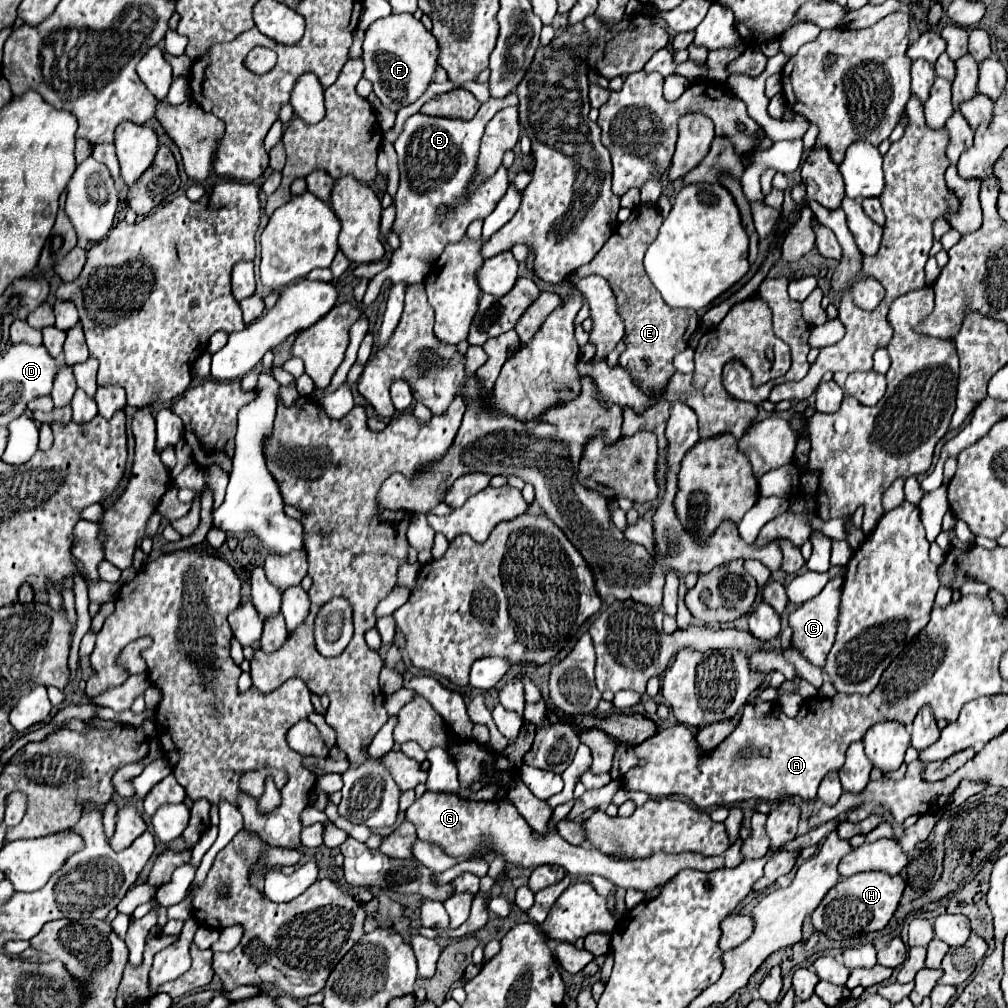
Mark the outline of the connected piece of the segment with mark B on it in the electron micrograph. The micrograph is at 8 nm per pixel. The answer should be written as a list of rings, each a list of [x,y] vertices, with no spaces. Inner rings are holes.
[[[512,92],[505,98],[490,98],[481,104],[475,118],[469,122],[465,120],[451,120],[451,118],[437,118],[425,116],[421,112],[409,116],[403,124],[403,132],[395,140],[395,152],[399,156],[399,170],[401,180],[395,194],[397,218],[393,230],[401,238],[401,248],[393,252],[391,264],[387,270],[381,272],[383,282],[409,282],[417,284],[425,280],[425,272],[429,272],[431,264],[437,256],[441,256],[443,248],[449,242],[461,240],[467,226],[477,218],[487,218],[497,202],[505,196],[509,188],[507,168],[497,168],[497,172],[485,180],[475,190],[469,188],[471,178],[477,170],[477,156],[481,136],[485,132],[485,124],[503,108],[518,104],[517,95]],[[441,206],[449,206],[447,214],[439,214]]]

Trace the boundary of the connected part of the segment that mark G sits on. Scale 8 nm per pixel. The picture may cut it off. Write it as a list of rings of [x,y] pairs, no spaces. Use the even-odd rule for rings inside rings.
[[[425,792],[419,800],[415,800],[413,806],[407,810],[407,820],[413,822],[417,828],[419,840],[443,844],[445,852],[449,856],[461,856],[471,858],[483,850],[491,850],[497,856],[503,856],[507,862],[529,866],[541,866],[541,864],[557,864],[565,868],[571,876],[587,876],[587,874],[599,874],[607,880],[611,880],[617,888],[635,888],[641,892],[649,892],[657,888],[659,884],[665,886],[673,876],[677,876],[681,870],[701,870],[711,872],[719,868],[735,868],[743,862],[741,856],[741,838],[735,846],[727,848],[721,856],[701,856],[701,854],[685,854],[685,856],[673,856],[667,852],[655,852],[649,858],[615,858],[609,854],[599,852],[593,846],[569,846],[561,836],[553,836],[553,824],[549,824],[549,836],[537,834],[529,824],[525,824],[525,818],[505,800],[501,802],[477,802],[477,800],[465,800],[459,794],[447,794],[447,792]]]

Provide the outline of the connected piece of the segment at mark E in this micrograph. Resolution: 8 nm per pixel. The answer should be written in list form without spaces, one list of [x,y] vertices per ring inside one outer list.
[[[649,204],[635,206],[629,220],[615,228],[615,232],[605,242],[605,246],[599,250],[599,254],[589,264],[581,266],[573,276],[569,276],[569,280],[575,286],[575,282],[581,276],[601,274],[603,278],[607,278],[609,286],[613,288],[617,304],[619,304],[619,312],[621,312],[621,318],[625,322],[625,330],[627,330],[625,332],[627,350],[621,354],[619,366],[627,368],[631,372],[635,384],[647,394],[649,400],[655,402],[643,414],[625,410],[621,436],[633,436],[637,430],[649,430],[657,436],[659,450],[665,450],[665,446],[667,446],[665,424],[669,418],[671,404],[667,400],[663,400],[661,396],[663,396],[663,390],[665,390],[669,378],[675,374],[673,356],[687,348],[691,334],[699,328],[699,316],[695,310],[669,308],[661,300],[661,294],[651,284],[651,280],[643,268],[643,256],[645,256],[649,244],[657,238],[661,224],[663,224],[663,216],[659,214],[659,210],[655,206],[649,206]]]

